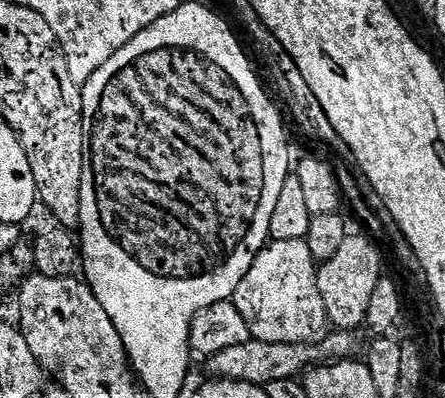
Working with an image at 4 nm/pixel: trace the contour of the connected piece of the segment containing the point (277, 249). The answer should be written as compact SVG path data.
M304 239L270 242L255 257L235 296L252 338L268 343L312 343L326 334L329 315L317 284L319 267L313 264L309 245Z

